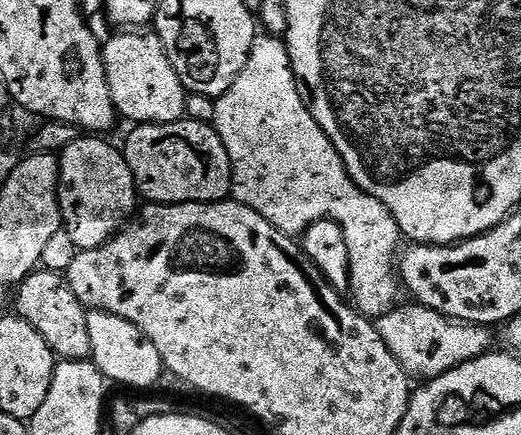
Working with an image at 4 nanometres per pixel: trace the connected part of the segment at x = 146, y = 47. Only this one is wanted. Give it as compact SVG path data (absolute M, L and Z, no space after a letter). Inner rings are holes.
M125 30L121 36L104 41L101 57L105 63L107 86L111 86L111 98L118 117L138 124L173 124L186 119L186 90L175 66L167 58L163 42L153 30Z

